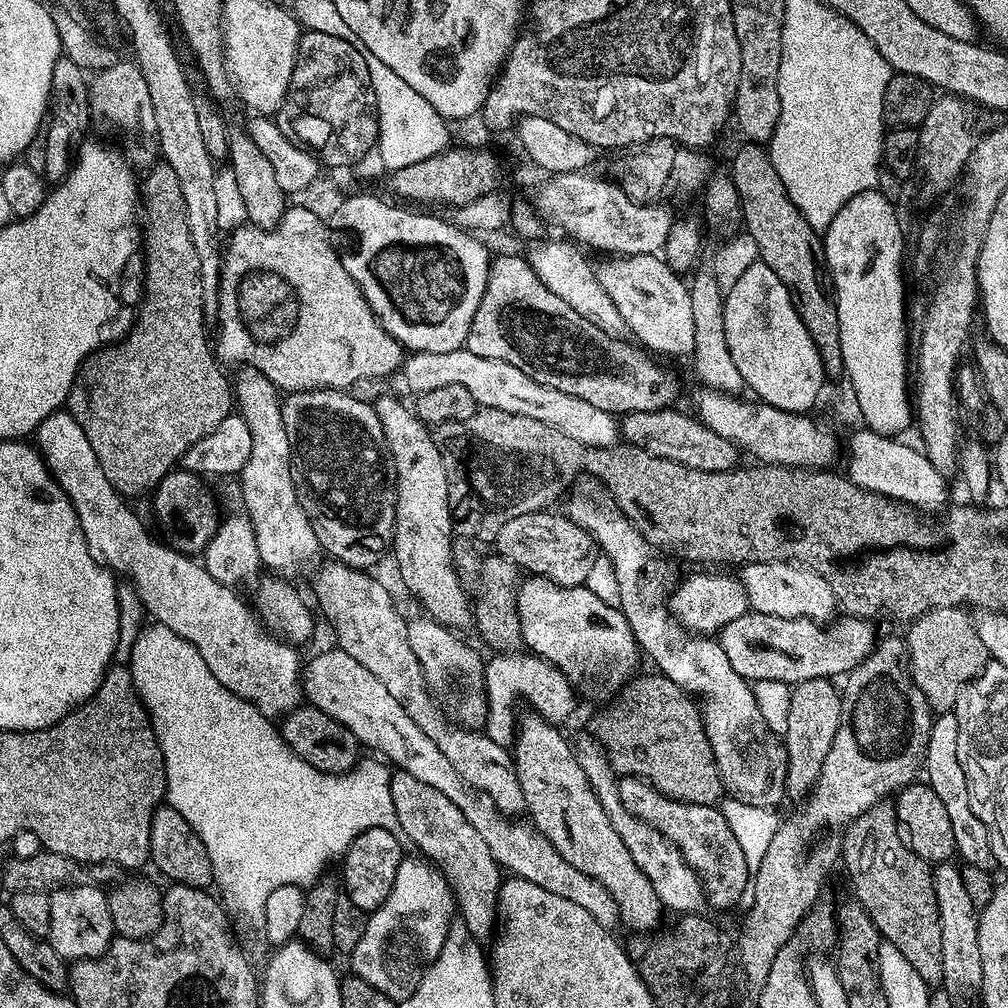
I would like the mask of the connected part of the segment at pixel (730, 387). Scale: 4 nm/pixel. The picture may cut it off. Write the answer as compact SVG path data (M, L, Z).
M711 271L699 272L691 277L693 280L690 280L688 289L690 307L694 310L694 350L691 355L696 359L696 376L704 383L705 389L739 397L746 385L742 374L738 374L738 366L734 366L734 358L730 358L730 346L726 342L724 329L724 296L720 283Z

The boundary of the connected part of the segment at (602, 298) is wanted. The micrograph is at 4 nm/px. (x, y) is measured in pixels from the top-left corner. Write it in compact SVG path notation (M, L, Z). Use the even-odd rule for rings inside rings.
M564 238L559 239L548 240L545 244L538 245L533 250L532 256L530 255L530 263L538 274L538 278L542 278L544 285L550 290L554 290L554 294L558 294L558 298L562 298L564 302L574 306L574 310L578 310L578 314L582 314L587 320L594 322L594 326L613 334L623 333L625 327L622 316L615 309L614 302L610 302L610 296L606 294L606 290L602 290L596 277L595 267L591 263L588 265L587 258L580 253L583 251L575 243Z

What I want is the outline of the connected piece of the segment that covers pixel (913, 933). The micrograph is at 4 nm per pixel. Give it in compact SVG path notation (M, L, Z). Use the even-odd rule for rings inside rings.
M881 802L866 810L861 816L854 816L844 829L842 845L842 864L848 867L848 876L852 879L851 895L870 914L874 926L880 931L887 943L893 944L906 958L914 970L918 970L918 978L929 986L940 986L944 983L942 970L942 926L938 922L938 902L934 894L934 878L929 861L924 860L917 852L908 847L902 835L898 812L891 803Z

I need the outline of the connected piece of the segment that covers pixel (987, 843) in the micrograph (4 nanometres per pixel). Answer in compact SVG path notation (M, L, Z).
M955 711L937 715L932 722L928 735L928 746L924 750L923 771L928 771L926 783L932 787L934 794L942 798L946 814L950 814L950 826L954 826L956 856L964 859L969 869L988 874L991 868L997 867L994 837L970 806L970 794L966 790L966 774L962 774L962 762L958 762L958 718Z

